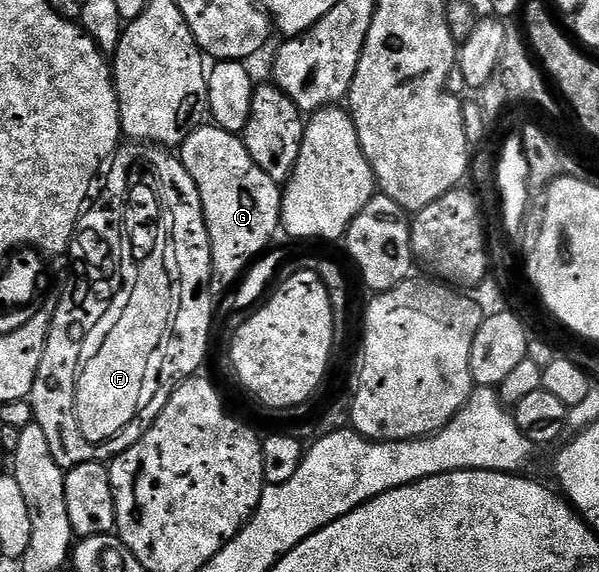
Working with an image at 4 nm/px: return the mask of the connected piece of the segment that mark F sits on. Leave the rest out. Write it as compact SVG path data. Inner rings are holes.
M129 142L118 147L117 153L110 159L99 196L96 195L92 199L77 222L75 236L89 236L92 241L79 242L75 237L72 240L70 257L82 256L84 260L72 263L73 272L61 290L61 299L56 299L53 323L49 326L43 360L39 364L39 374L35 376L35 384L27 399L33 406L33 421L39 424L39 428L43 428L43 433L47 436L51 456L55 456L55 460L63 468L72 468L88 462L108 463L127 448L131 448L148 432L169 397L173 395L173 391L186 378L194 377L200 371L197 369L205 362L205 353L209 350L209 333L214 333L215 330L215 295L209 289L209 282L213 279L211 240L203 216L203 204L199 200L199 188L195 180L191 180L191 172L178 176L177 194L173 194L169 178L161 178L161 174L177 174L177 165L180 162L176 153L156 144Z

